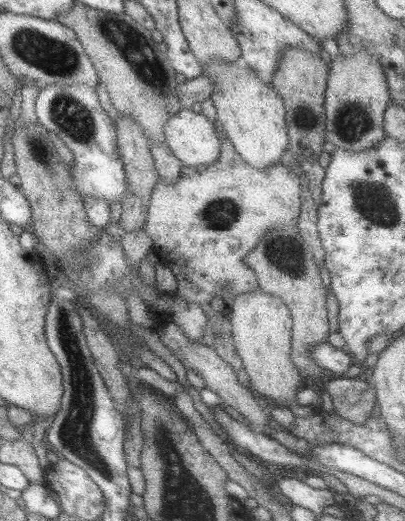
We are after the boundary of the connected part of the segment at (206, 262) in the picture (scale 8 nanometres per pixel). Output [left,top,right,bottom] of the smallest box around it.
[144,119,306,317]

